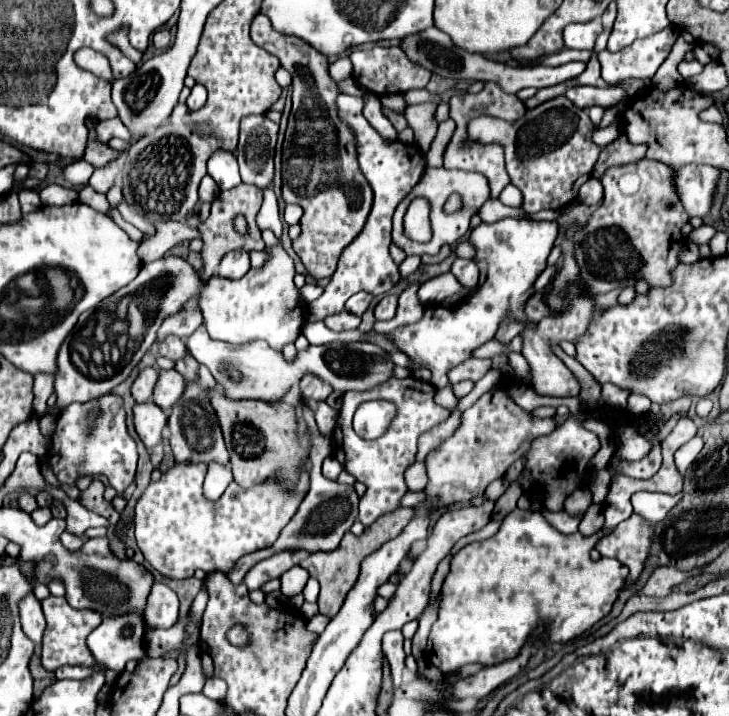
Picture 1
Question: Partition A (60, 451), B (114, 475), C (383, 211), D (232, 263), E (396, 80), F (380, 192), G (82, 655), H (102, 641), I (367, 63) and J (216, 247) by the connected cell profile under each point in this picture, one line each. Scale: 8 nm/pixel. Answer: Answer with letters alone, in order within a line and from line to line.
A B
C F
D
E I
G
H
J

